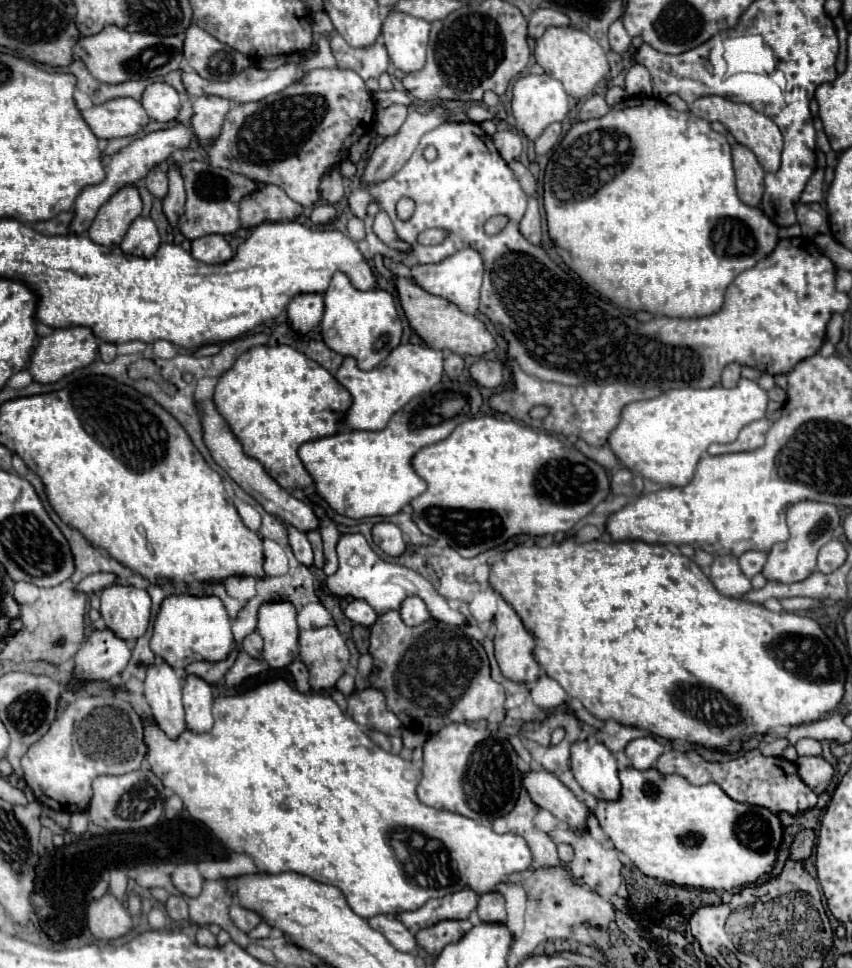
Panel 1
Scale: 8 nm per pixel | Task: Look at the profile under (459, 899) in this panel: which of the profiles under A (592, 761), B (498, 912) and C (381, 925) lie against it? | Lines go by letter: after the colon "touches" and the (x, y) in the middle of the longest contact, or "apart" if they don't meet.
A: apart
B: touches (476, 905)
C: touches (404, 925)

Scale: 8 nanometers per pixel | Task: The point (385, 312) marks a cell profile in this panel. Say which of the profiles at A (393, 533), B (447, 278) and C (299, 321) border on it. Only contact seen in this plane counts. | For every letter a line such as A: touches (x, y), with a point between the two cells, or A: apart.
A: apart
B: apart
C: touches (323, 311)

